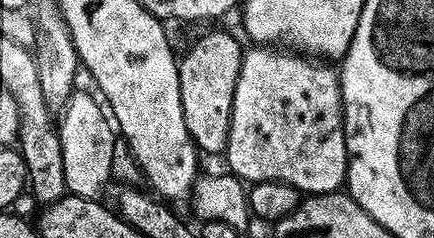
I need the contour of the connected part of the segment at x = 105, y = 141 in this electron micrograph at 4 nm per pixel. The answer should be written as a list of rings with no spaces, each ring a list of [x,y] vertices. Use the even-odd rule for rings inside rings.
[[[72,95],[61,113],[62,124],[60,120],[56,128],[62,143],[64,178],[69,195],[89,200],[103,195],[101,192],[114,172],[114,136],[116,140],[115,125],[108,119],[103,105],[95,100],[90,96]]]

